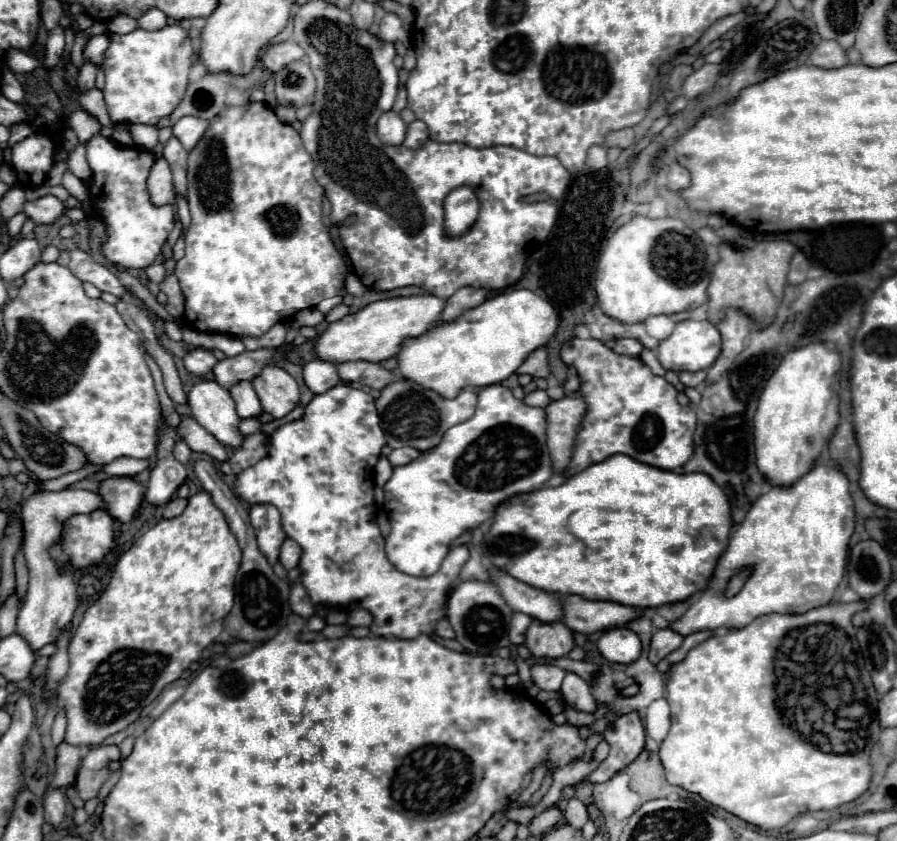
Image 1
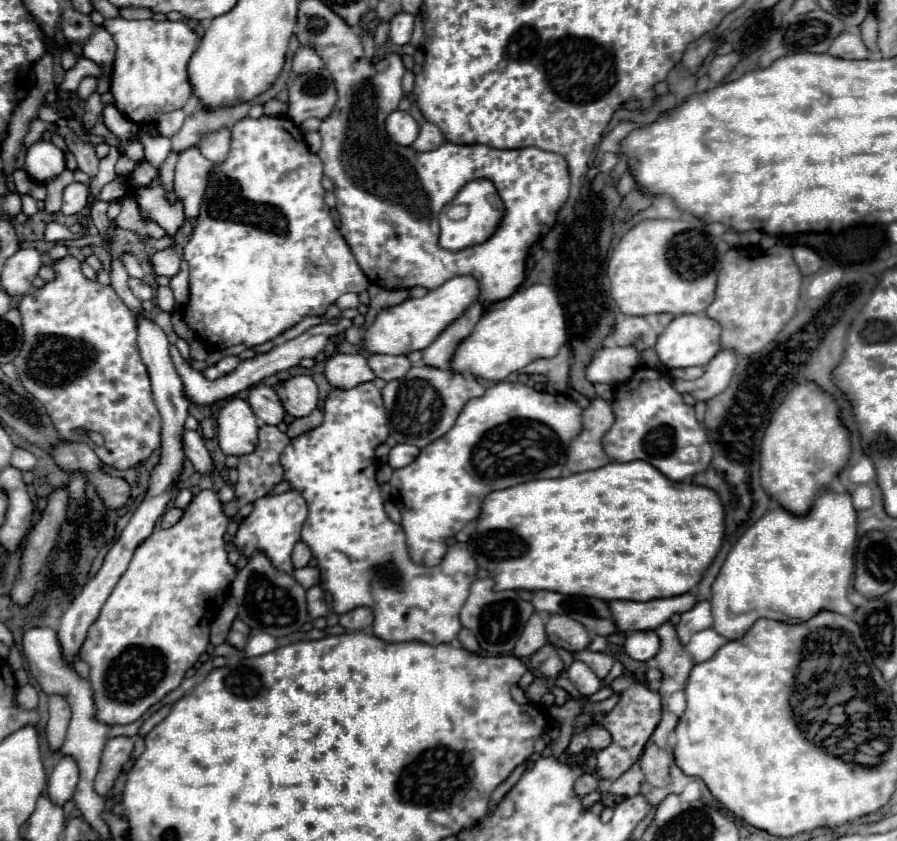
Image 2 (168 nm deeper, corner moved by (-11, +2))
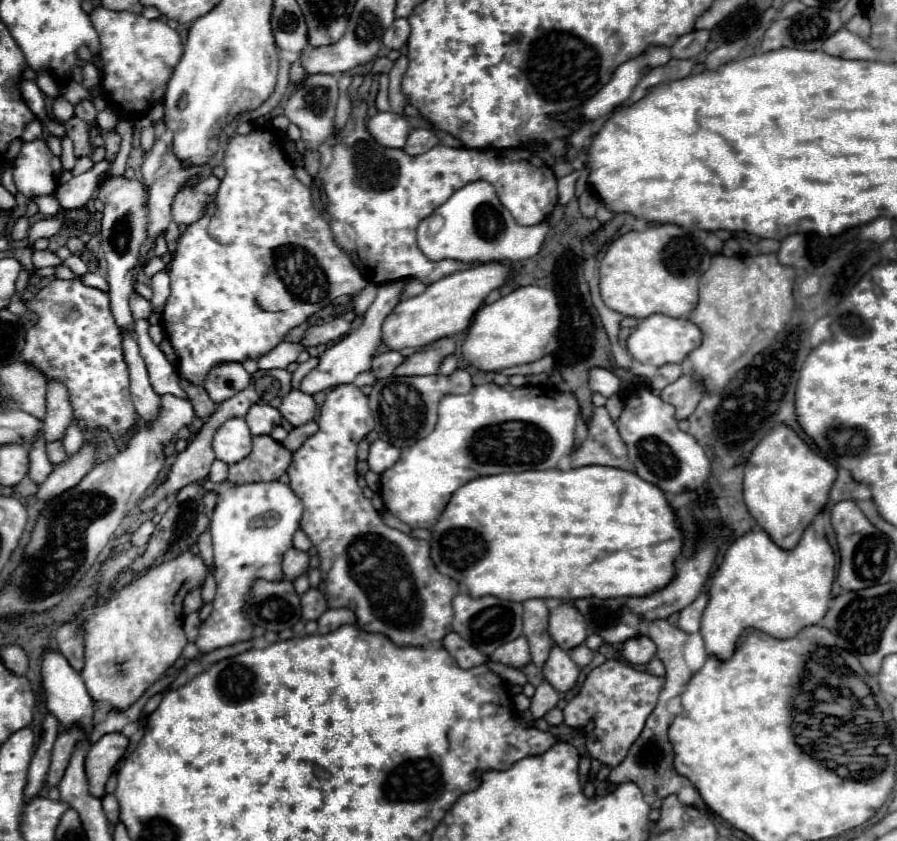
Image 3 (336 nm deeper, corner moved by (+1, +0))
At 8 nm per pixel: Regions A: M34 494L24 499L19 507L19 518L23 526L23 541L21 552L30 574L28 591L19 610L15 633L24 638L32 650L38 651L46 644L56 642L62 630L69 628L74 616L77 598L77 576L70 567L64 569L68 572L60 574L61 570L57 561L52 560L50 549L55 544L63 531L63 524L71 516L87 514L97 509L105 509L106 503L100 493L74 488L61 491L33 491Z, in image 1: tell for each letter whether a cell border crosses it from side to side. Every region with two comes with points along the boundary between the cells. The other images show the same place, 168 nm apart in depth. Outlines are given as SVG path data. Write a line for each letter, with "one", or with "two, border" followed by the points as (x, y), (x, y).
A: one

